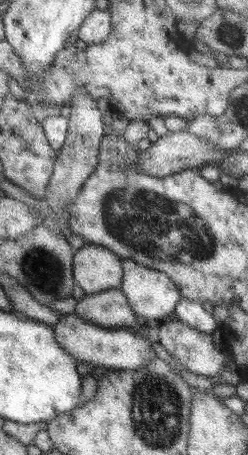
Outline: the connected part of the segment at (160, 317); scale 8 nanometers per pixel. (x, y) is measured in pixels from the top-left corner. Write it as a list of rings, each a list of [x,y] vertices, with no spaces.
[[[123,260],[125,275],[122,277],[120,289],[130,301],[131,308],[145,323],[154,323],[167,320],[168,315],[175,312],[182,295],[176,283],[166,273],[160,270],[150,269],[132,260]]]

